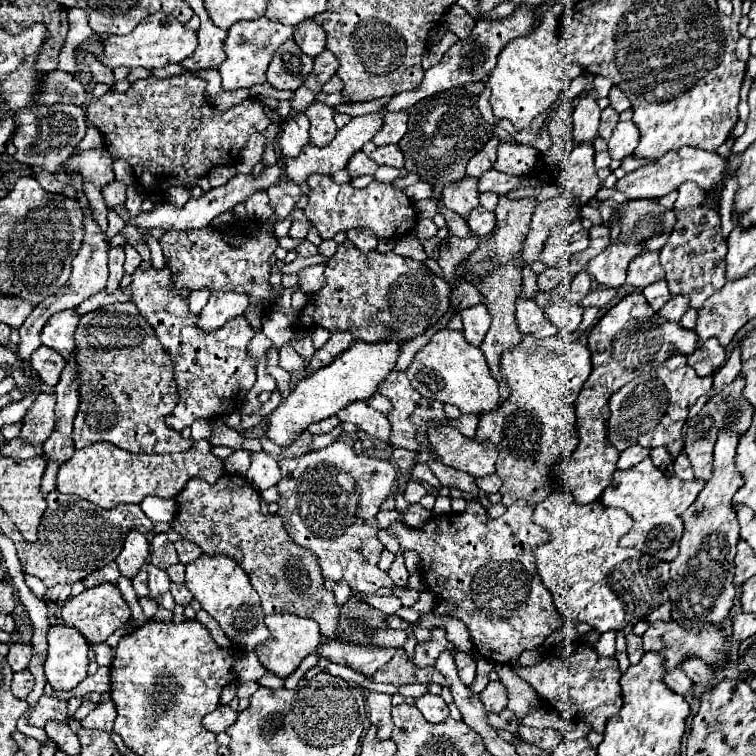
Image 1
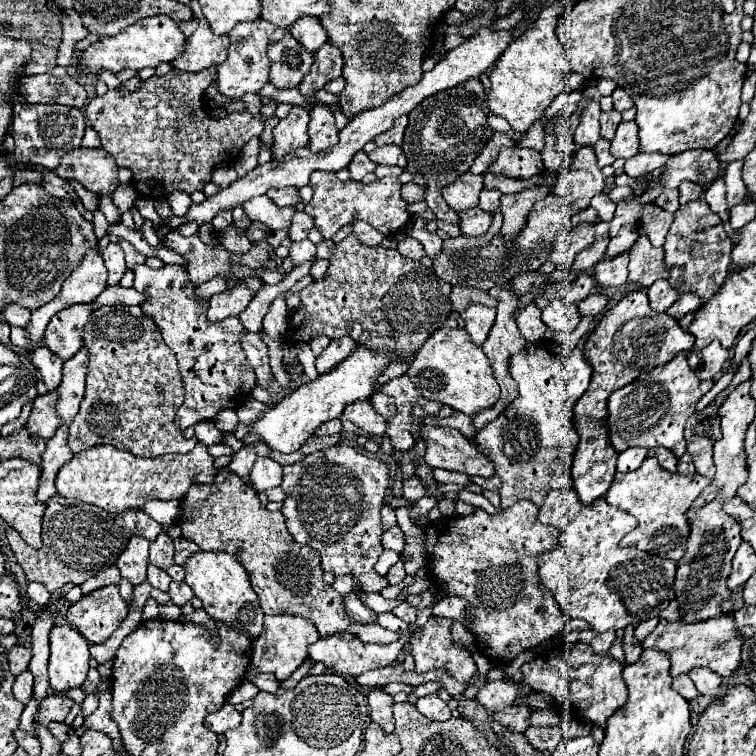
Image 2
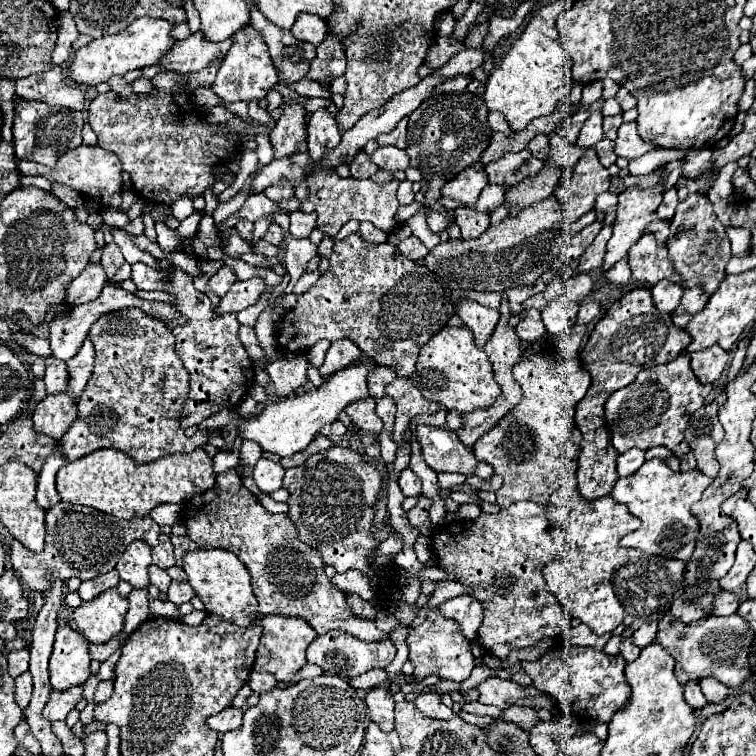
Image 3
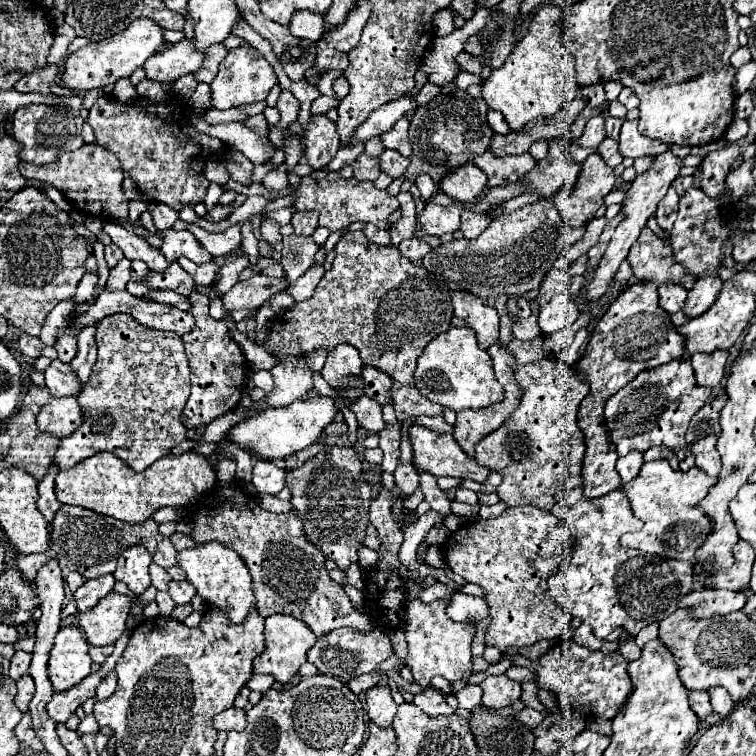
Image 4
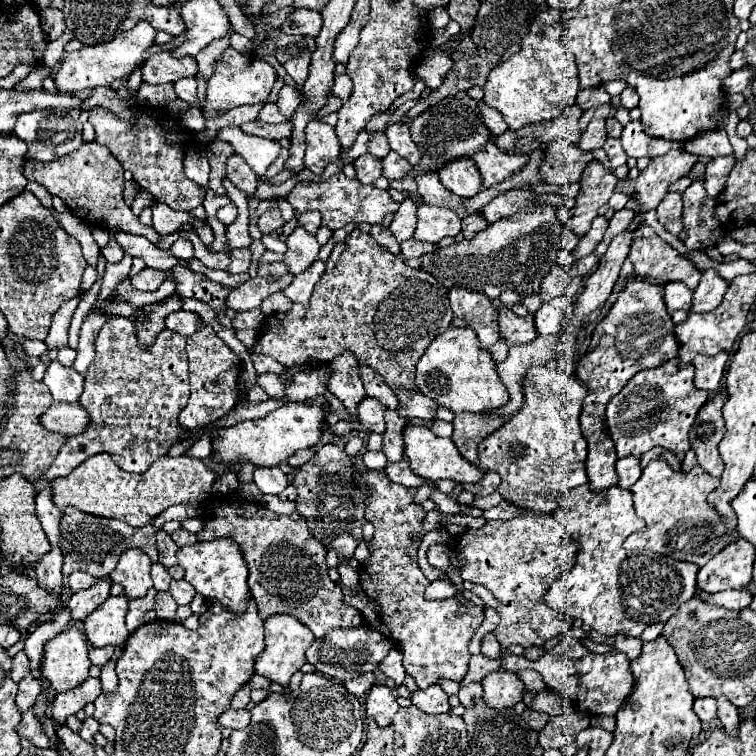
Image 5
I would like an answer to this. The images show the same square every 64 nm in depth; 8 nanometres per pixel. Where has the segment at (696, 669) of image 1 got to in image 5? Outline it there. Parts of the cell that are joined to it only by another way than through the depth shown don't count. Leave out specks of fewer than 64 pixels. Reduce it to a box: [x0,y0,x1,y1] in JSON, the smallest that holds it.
[716,696,740,732]

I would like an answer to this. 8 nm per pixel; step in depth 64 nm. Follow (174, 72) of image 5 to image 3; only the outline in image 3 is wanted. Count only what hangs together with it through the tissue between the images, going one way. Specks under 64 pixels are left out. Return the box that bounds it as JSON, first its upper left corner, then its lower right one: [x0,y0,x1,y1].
[142,30,232,80]

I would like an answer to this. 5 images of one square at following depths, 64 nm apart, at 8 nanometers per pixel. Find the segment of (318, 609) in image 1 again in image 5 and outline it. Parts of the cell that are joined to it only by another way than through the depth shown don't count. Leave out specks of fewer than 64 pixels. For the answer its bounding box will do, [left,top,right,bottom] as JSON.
[196,494,364,638]

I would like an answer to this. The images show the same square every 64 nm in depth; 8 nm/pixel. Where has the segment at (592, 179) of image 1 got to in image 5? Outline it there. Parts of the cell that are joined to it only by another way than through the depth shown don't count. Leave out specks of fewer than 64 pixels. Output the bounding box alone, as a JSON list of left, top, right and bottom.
[557,160,618,236]

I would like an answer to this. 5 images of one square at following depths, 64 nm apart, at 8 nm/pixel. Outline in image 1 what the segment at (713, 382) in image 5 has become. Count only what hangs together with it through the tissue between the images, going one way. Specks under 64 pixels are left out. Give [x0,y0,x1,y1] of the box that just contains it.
[688,338,726,376]

